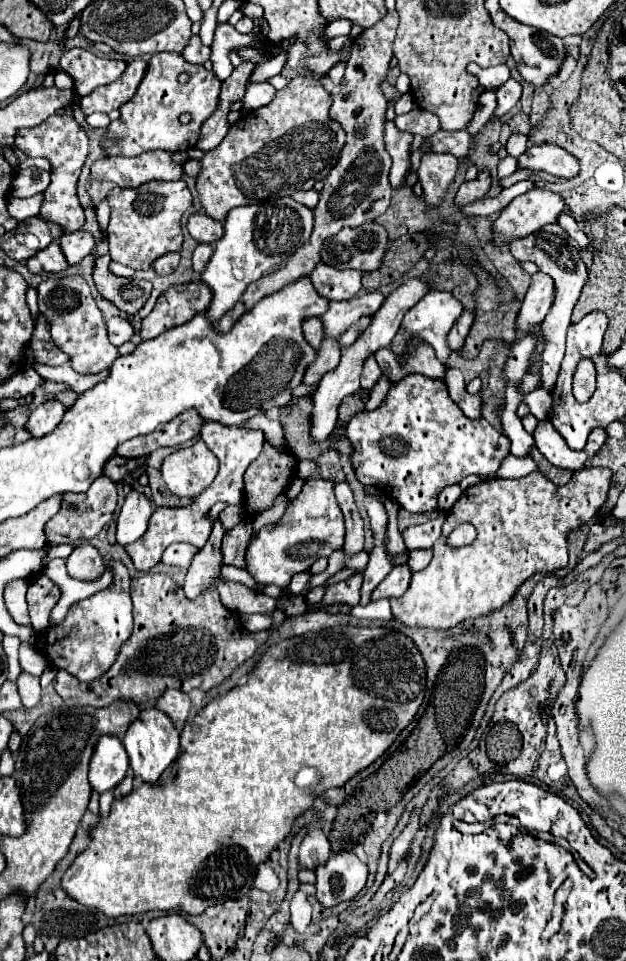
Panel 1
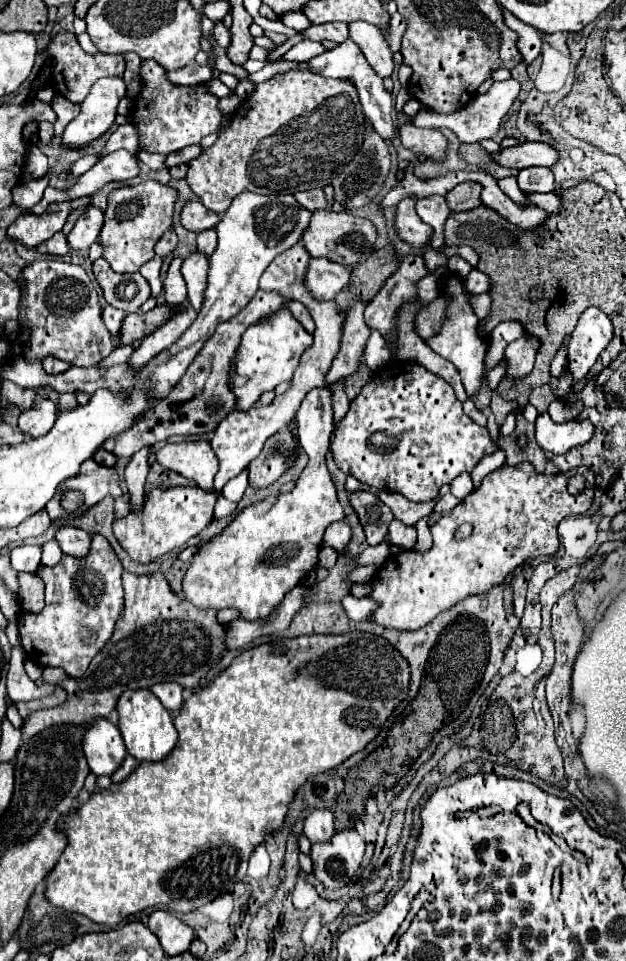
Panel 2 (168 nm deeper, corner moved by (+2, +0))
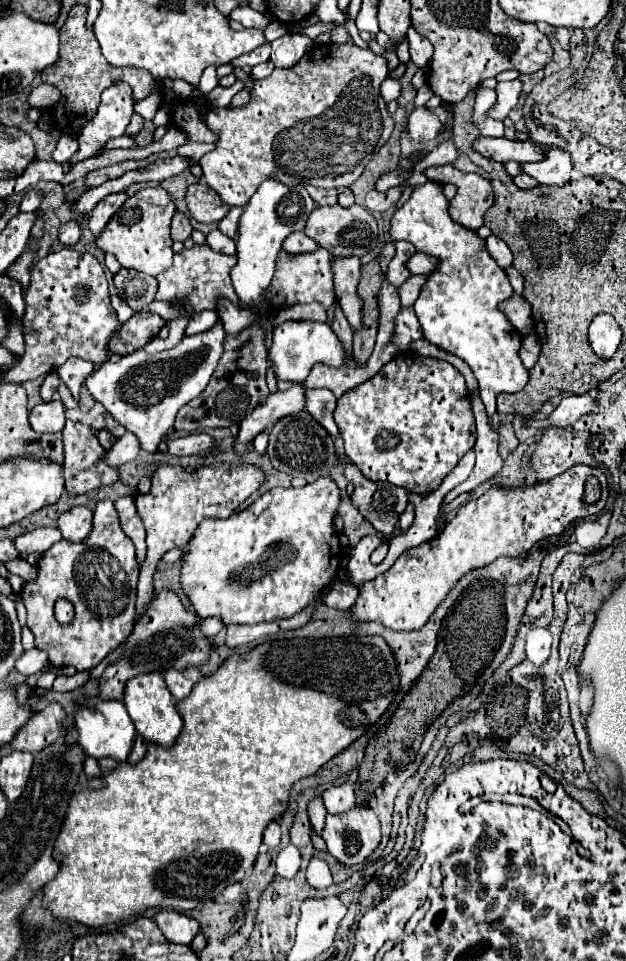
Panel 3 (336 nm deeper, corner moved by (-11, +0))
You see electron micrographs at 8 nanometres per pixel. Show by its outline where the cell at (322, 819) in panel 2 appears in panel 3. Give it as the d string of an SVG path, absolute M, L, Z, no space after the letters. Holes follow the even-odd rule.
M344 782L340 786L332 786L330 790L326 790L322 794L322 800L324 800L326 812L332 816L348 812L354 806L354 788L350 782Z

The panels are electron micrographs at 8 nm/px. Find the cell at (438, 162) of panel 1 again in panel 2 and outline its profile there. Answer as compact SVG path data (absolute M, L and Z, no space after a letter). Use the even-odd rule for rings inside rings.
M405 122L399 126L399 138L401 144L415 154L425 154L427 158L433 158L441 162L445 158L447 140L441 134L441 130L435 128L419 128L413 122Z

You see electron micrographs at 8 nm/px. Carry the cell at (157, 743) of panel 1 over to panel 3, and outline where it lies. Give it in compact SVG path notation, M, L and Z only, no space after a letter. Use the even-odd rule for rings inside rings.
M150 672L150 674L142 674L132 678L126 684L126 692L124 692L124 706L136 726L136 732L148 742L148 744L158 744L158 746L172 746L180 732L182 732L182 718L172 702L172 694L164 684L164 678L158 672Z

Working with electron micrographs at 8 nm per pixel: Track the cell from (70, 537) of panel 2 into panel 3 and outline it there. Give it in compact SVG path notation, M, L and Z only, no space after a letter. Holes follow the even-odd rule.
M74 506L58 518L58 528L60 528L62 536L70 542L86 540L86 536L90 536L90 528L92 528L92 512L88 508Z

